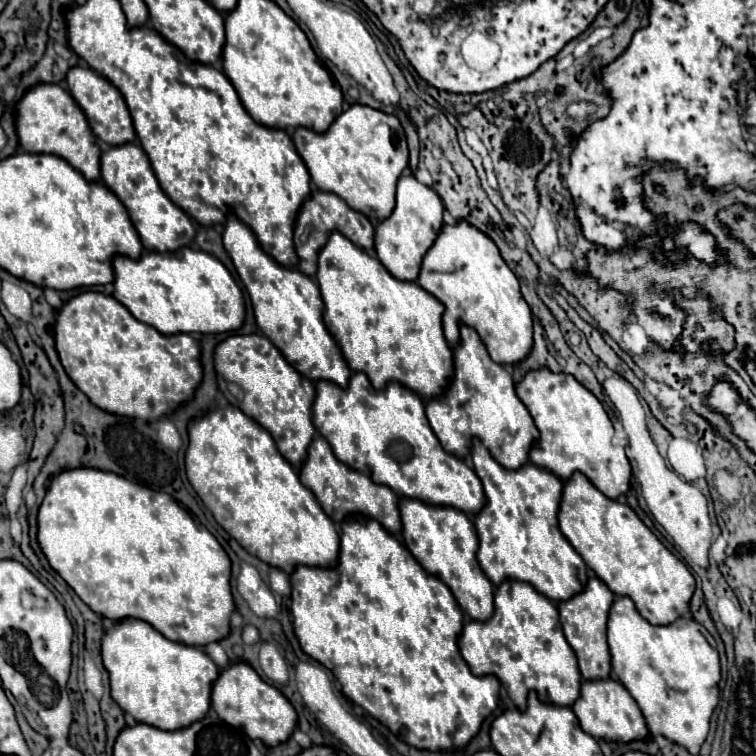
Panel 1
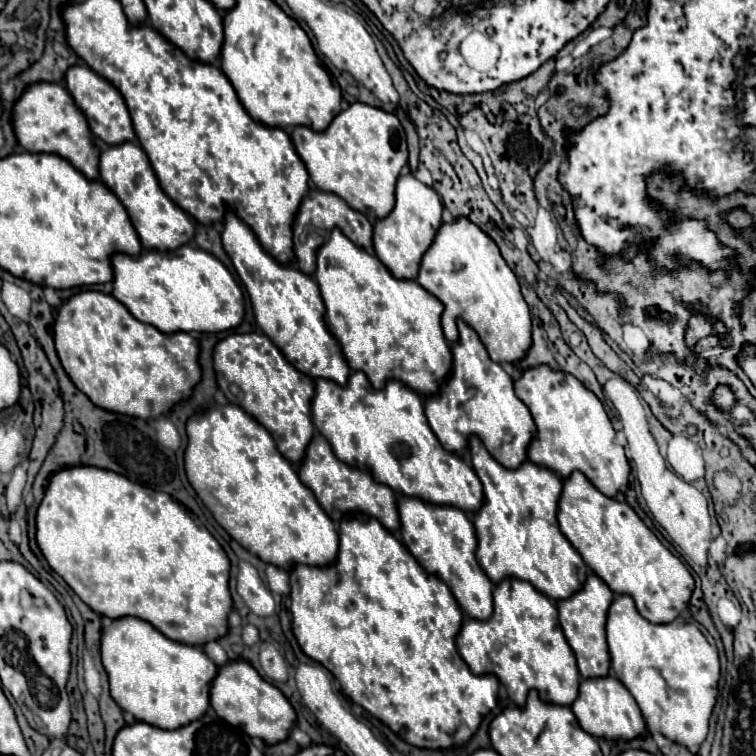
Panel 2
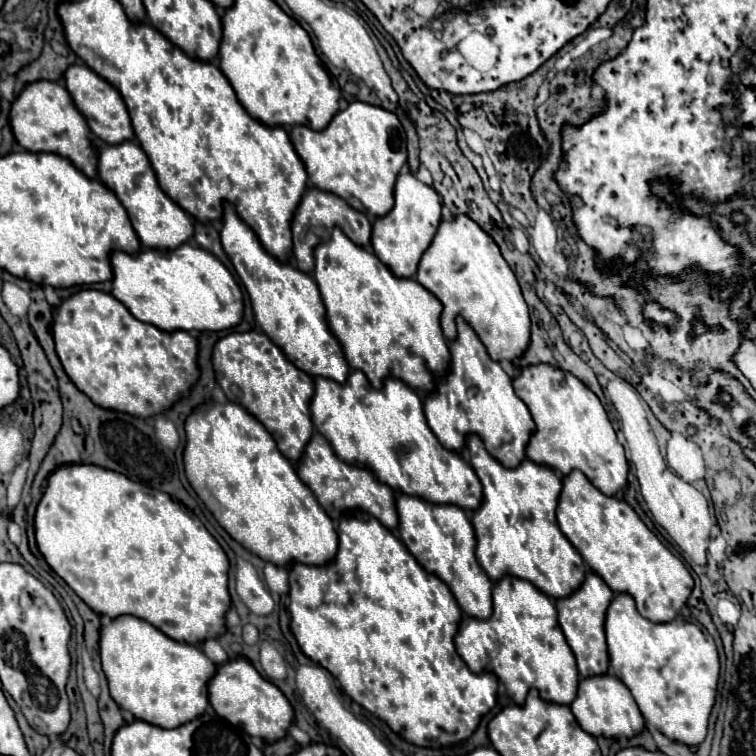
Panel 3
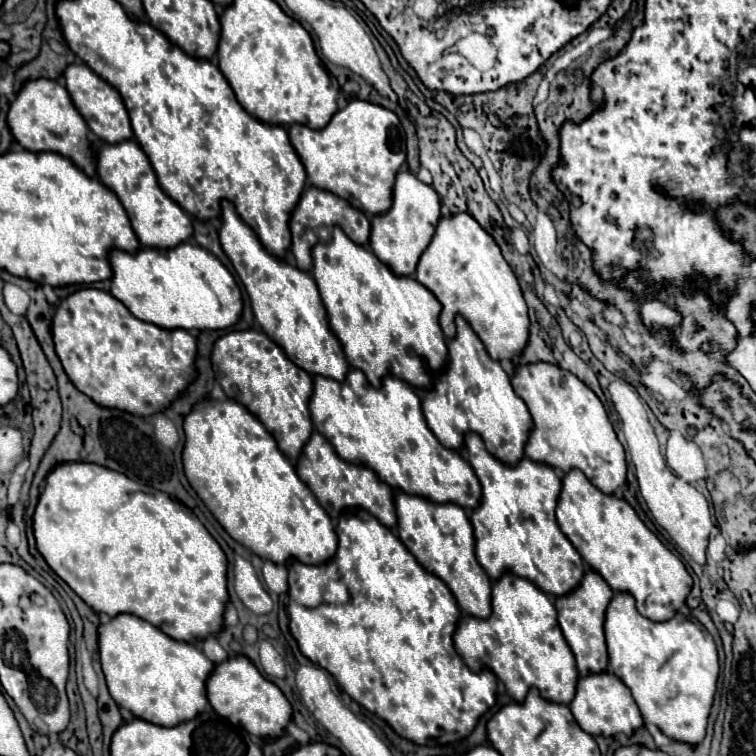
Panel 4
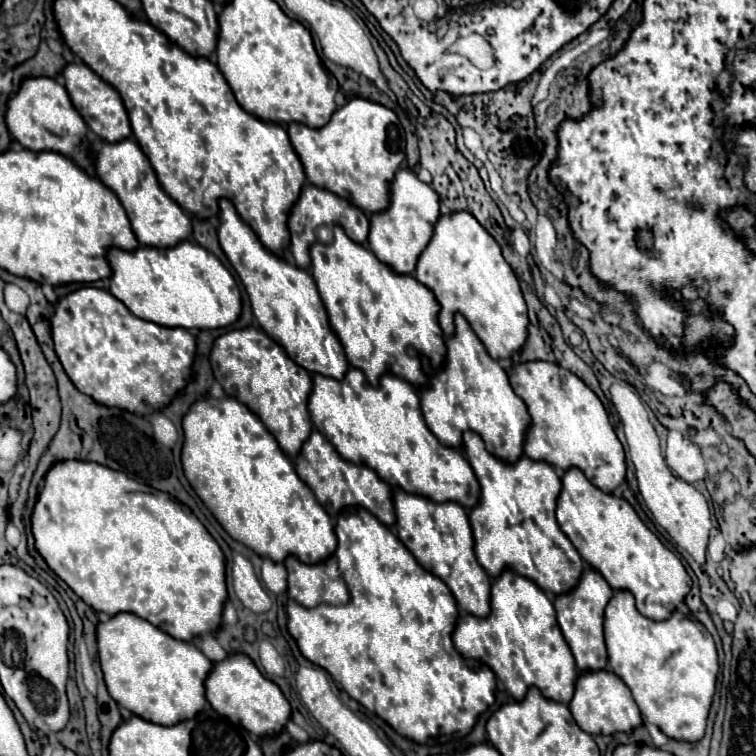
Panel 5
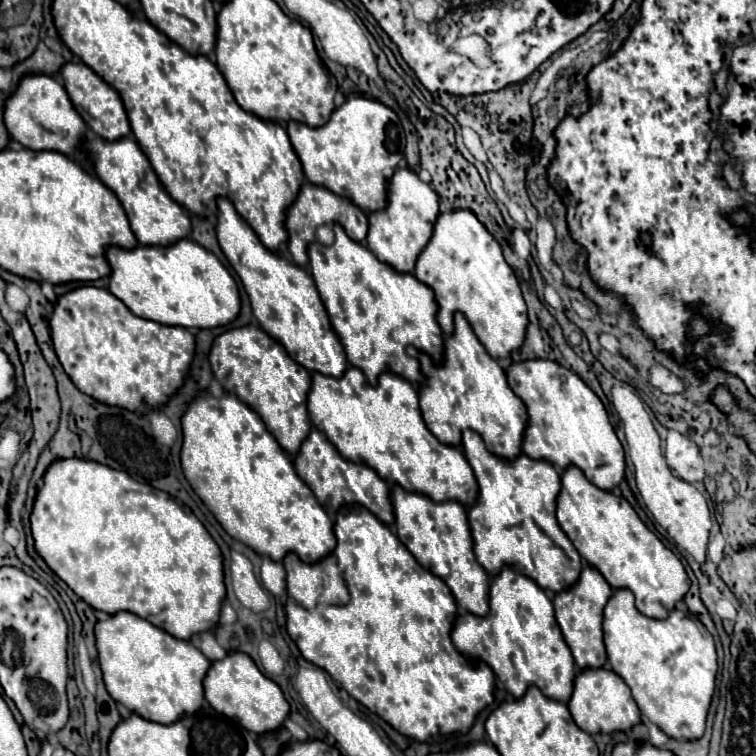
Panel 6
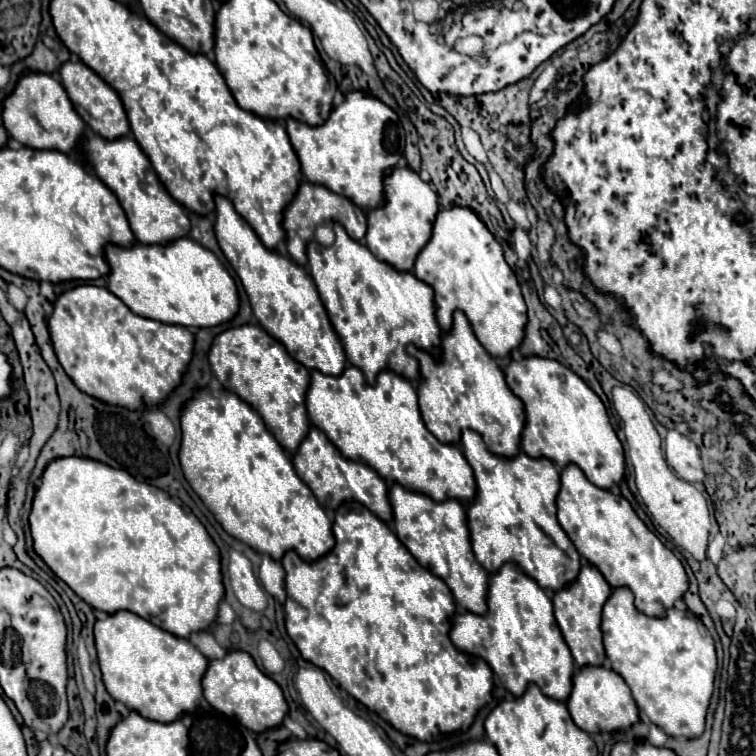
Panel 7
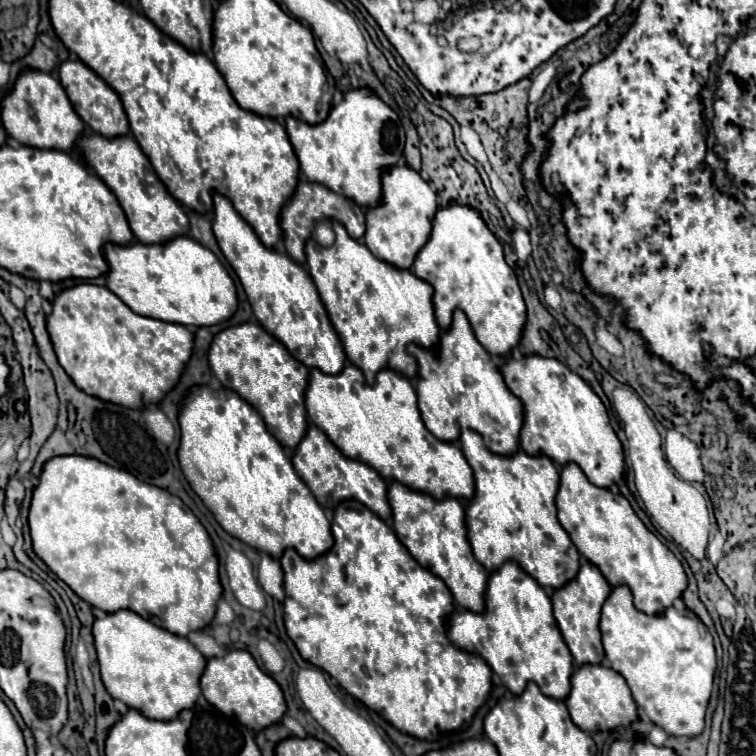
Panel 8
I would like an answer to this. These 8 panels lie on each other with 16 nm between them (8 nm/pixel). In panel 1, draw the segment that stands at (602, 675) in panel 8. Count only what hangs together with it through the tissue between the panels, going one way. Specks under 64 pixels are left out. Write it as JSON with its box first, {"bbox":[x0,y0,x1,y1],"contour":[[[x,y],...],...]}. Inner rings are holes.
{"bbox":[572,680,650,742],"contour":[[[590,680],[582,684],[580,698],[572,706],[574,714],[580,720],[580,726],[584,732],[594,736],[596,740],[608,740],[608,742],[632,742],[632,740],[646,740],[650,736],[646,728],[646,720],[630,696],[630,692],[616,680]]]}

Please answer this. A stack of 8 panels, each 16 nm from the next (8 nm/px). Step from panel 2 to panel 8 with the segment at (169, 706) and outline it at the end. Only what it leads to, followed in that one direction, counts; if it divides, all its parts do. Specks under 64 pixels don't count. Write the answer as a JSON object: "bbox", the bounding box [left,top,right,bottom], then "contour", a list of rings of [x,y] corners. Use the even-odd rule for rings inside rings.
{"bbox":[92,610,206,722],"contour":[[[118,610],[96,620],[92,632],[102,682],[112,698],[122,700],[146,718],[162,722],[170,722],[182,710],[192,710],[198,704],[206,658],[186,638],[158,628],[130,610]]]}

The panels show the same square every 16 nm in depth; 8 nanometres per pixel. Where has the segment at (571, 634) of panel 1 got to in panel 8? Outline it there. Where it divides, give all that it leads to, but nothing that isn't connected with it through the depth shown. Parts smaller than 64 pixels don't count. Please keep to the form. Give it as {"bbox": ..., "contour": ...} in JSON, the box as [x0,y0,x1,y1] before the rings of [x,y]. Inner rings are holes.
{"bbox":[552,562,612,666],"contour":[[[588,562],[580,566],[580,572],[574,580],[570,580],[564,588],[556,590],[552,596],[554,616],[562,630],[564,642],[568,644],[576,666],[584,664],[602,664],[604,662],[604,648],[602,648],[602,634],[600,634],[600,610],[604,600],[610,596],[612,586],[600,574],[600,570]]]}

